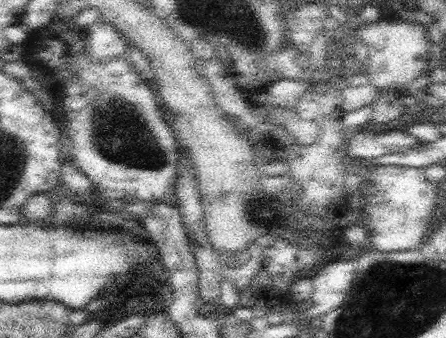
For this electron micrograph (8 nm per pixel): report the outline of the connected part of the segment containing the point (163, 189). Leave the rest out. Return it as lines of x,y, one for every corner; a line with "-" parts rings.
57,16
49,22
47,26
34,30
28,36
27,41
23,43
22,58
30,64
33,69
33,76
42,80
44,84
49,84
52,87
54,99
57,104
63,109
63,114
67,117
66,122
63,124
64,136
70,140
70,161
79,169
84,172
89,179
91,179
92,187
95,189
95,194
107,200
123,200
127,196
135,198
137,201
144,201
147,203
165,202
165,204
177,205
177,175
178,175
178,156
179,151
184,151
180,146
176,130
172,127
169,117
165,114
164,109
161,107
158,93
149,82
138,73
138,70
131,64
131,61
126,57
117,57
110,61
94,61
86,53
86,32
85,28
79,27
72,19
60,20

